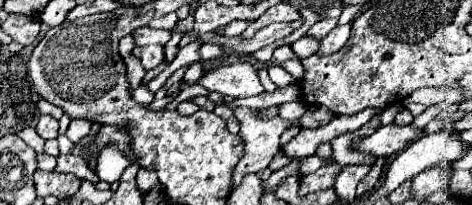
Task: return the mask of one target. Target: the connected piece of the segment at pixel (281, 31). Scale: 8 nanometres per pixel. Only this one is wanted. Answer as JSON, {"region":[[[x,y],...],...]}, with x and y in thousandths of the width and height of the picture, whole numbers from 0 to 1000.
{"region":[[[633,88],[633,98],[612,107],[612,117],[574,117],[574,127],[557,137],[557,146],[549,146],[549,156],[544,156],[536,185],[528,185],[528,195],[506,185],[506,176],[502,176],[502,185],[472,185],[472,176],[464,176],[453,156],[441,156],[430,166],[430,176],[419,176],[417,195],[430,195],[436,210],[468,215],[468,224],[477,224],[481,244],[544,254],[544,244],[553,244],[557,224],[578,215],[583,195],[595,195],[595,185],[612,176],[621,146],[638,137],[642,107],[646,107],[646,98]]]}

